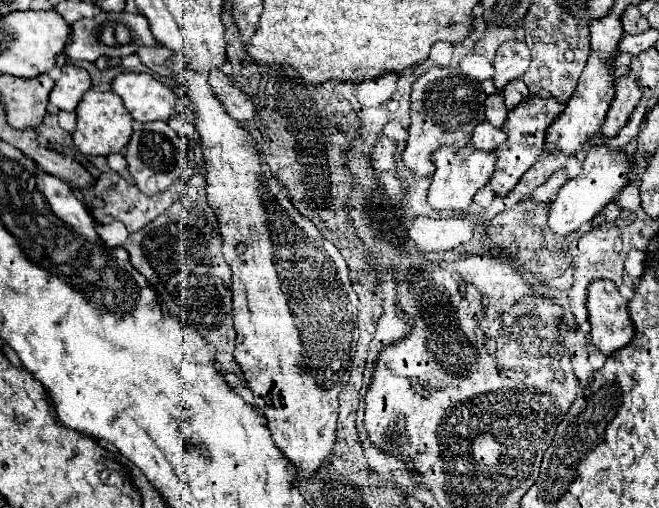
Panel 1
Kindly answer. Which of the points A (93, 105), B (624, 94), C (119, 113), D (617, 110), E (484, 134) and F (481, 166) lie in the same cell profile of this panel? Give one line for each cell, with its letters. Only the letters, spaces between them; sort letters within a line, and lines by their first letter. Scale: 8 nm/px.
A C
B D
E
F

